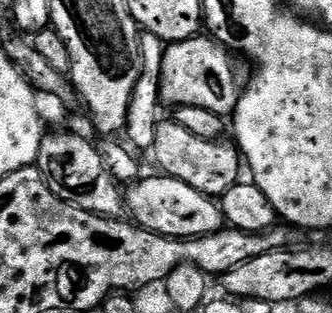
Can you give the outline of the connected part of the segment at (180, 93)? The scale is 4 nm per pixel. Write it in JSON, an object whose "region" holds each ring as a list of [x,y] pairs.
{"region":[[[198,35],[166,44],[164,49],[165,57],[160,58],[161,99],[166,106],[203,107],[224,118],[237,110],[247,77],[237,73],[237,65],[233,62],[234,54],[220,41],[209,35]]]}

